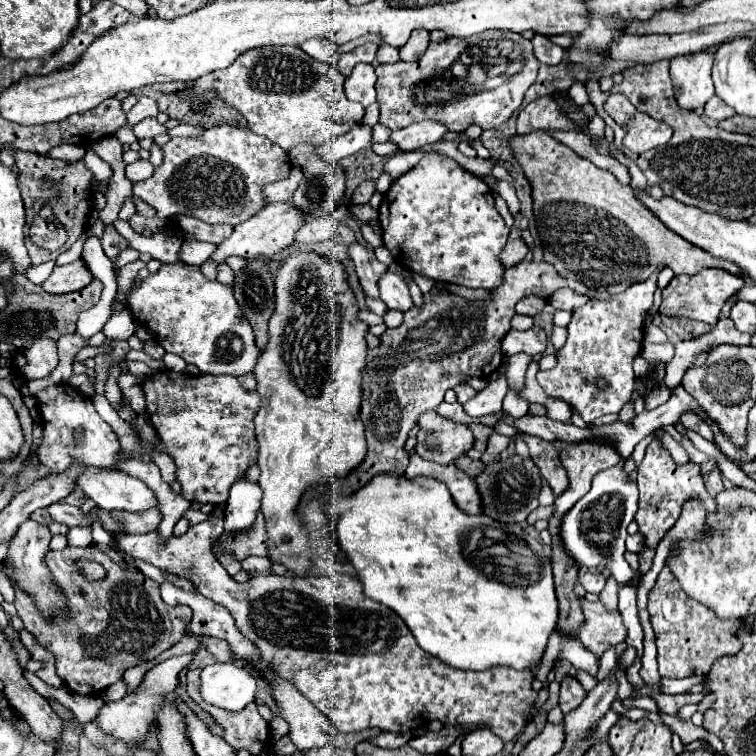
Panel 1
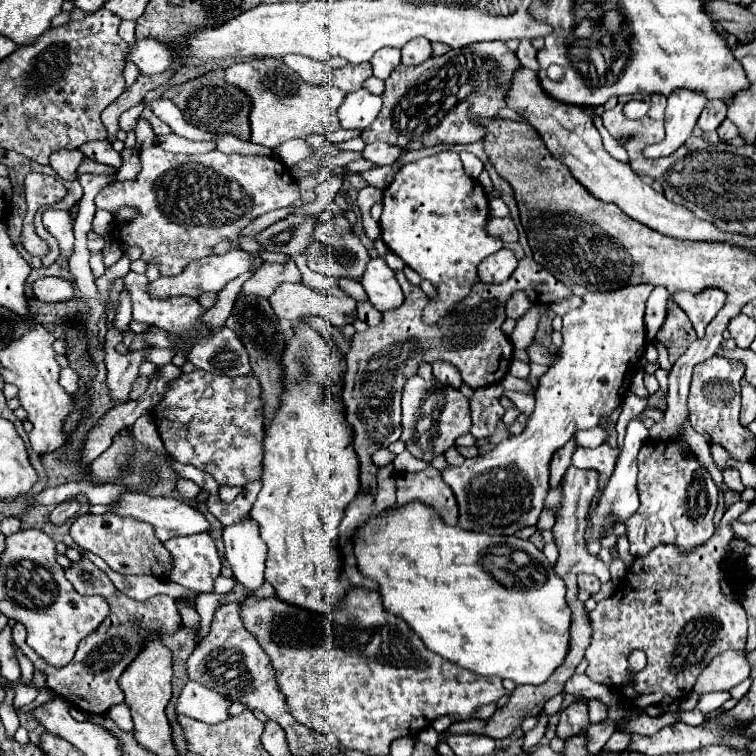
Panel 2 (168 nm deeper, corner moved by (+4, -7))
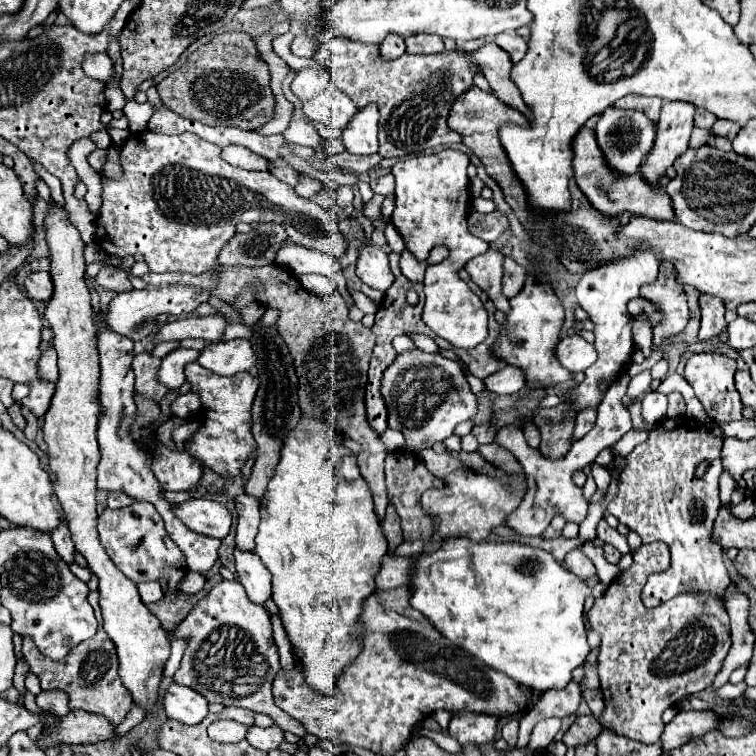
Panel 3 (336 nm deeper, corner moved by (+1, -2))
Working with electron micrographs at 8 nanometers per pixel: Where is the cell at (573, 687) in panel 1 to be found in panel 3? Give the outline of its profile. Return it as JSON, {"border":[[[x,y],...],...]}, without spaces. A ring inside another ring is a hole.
{"border":[[[579,715],[575,723],[569,727],[569,731],[563,735],[563,743],[567,747],[577,747],[593,741],[601,731],[601,725],[593,715]]]}

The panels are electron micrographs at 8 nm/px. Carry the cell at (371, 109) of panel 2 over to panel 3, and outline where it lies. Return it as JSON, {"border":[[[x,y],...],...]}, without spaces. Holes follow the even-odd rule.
{"border":[[[369,103],[351,117],[347,127],[343,129],[343,145],[347,151],[355,155],[371,155],[377,151],[377,121],[379,121],[379,107]]]}

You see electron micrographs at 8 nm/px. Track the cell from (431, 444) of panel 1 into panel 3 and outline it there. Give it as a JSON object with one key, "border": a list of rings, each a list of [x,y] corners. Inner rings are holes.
{"border":[[[415,349],[411,353],[399,353],[399,359],[391,363],[391,367],[383,375],[383,397],[387,399],[387,409],[391,411],[389,427],[397,429],[405,435],[405,443],[409,451],[423,451],[431,447],[437,441],[445,441],[449,435],[453,435],[455,427],[467,419],[471,419],[477,413],[477,397],[471,393],[471,387],[467,383],[467,377],[463,375],[459,363],[435,355],[435,353],[425,353],[421,349]],[[437,385],[443,385],[445,391],[435,391]]]}

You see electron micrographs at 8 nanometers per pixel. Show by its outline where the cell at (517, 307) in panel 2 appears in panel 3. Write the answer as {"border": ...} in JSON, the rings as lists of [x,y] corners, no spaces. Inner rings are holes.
{"border":[[[507,255],[507,259],[505,259],[505,275],[503,275],[503,295],[507,295],[507,299],[515,297],[523,289],[525,277],[527,277],[527,269],[517,265]]]}

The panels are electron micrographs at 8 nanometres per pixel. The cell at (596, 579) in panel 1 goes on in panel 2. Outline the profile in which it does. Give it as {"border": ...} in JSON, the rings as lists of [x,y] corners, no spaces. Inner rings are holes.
{"border":[[[580,574],[578,576],[578,588],[588,590],[590,594],[594,594],[594,592],[600,590],[600,580],[596,576],[590,576],[590,574]]]}

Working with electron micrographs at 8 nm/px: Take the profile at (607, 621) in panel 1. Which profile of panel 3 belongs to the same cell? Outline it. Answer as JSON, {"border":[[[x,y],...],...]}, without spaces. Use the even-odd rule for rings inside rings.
{"border":[[[665,543],[641,545],[633,553],[633,565],[627,571],[623,571],[599,599],[595,599],[595,605],[587,613],[591,627],[601,635],[599,679],[601,679],[601,691],[605,699],[601,723],[611,727],[619,735],[637,739],[641,743],[655,743],[661,737],[665,727],[665,723],[661,721],[661,715],[667,707],[673,707],[679,699],[691,693],[699,693],[711,685],[715,673],[719,671],[731,647],[729,615],[719,597],[707,599],[703,603],[699,595],[679,593],[677,597],[669,599],[669,603],[663,603],[661,607],[647,609],[643,605],[639,591],[645,587],[647,577],[651,573],[665,571],[667,567],[669,567],[669,547]]]}

